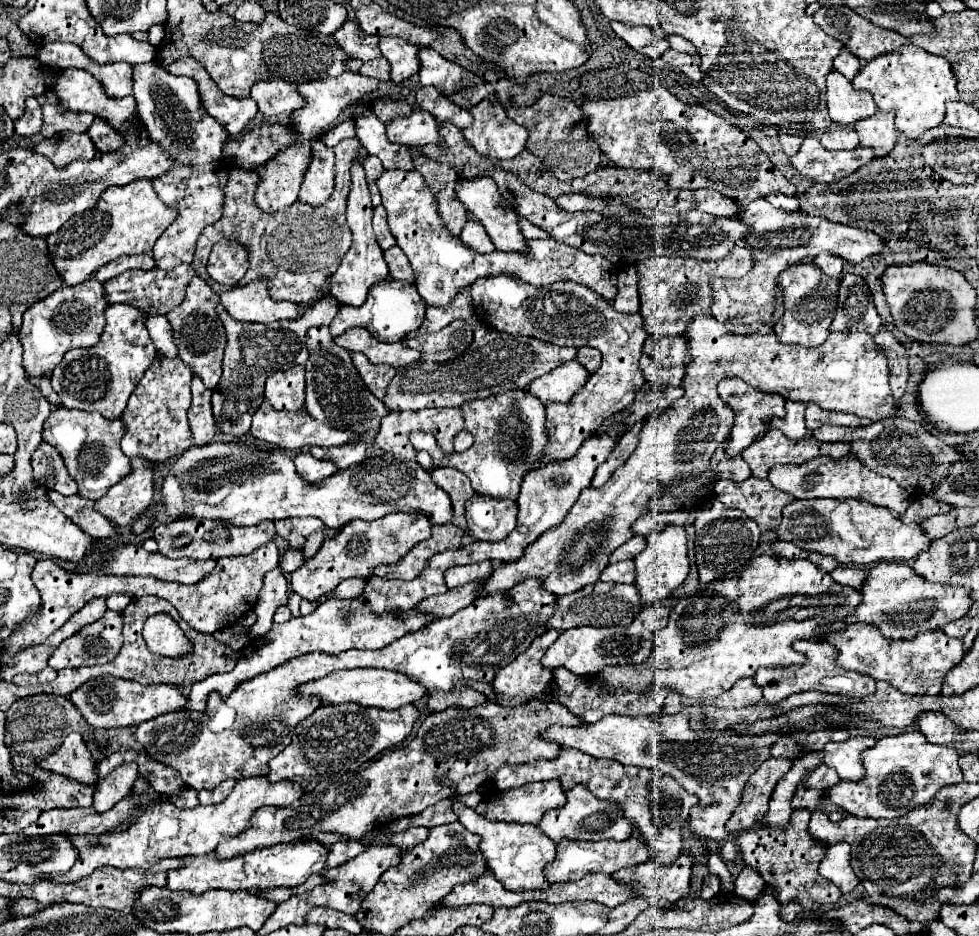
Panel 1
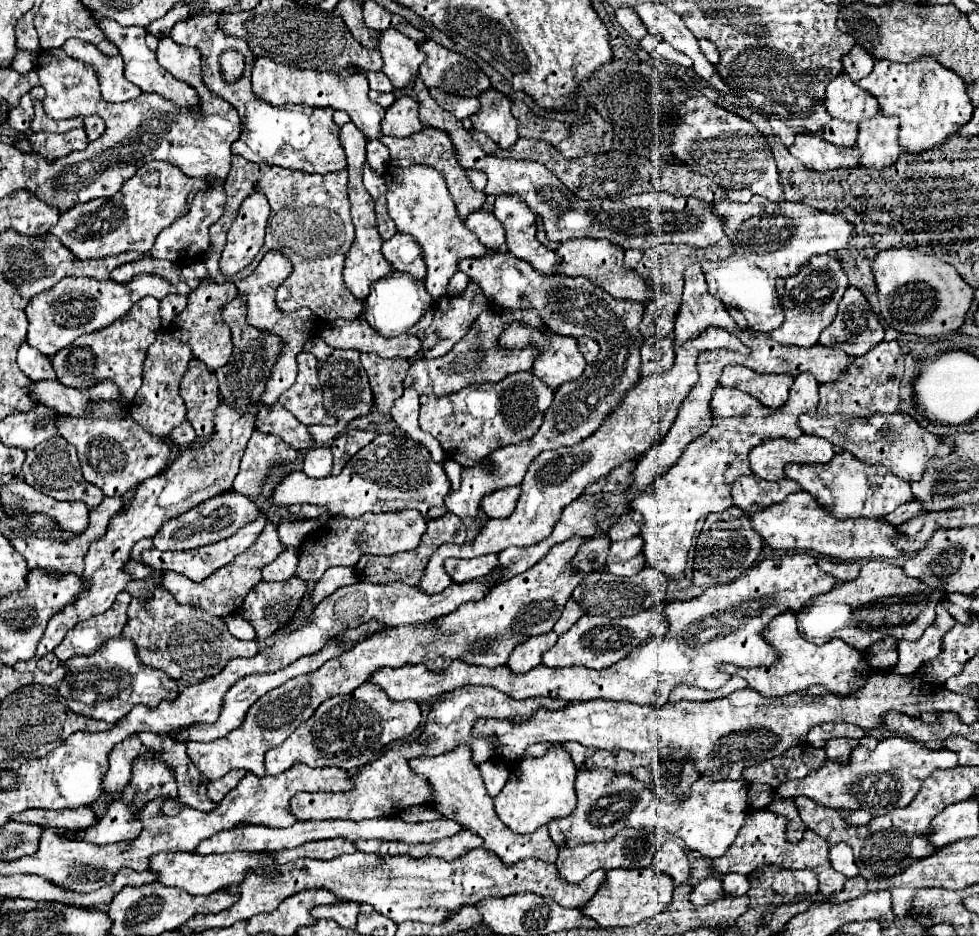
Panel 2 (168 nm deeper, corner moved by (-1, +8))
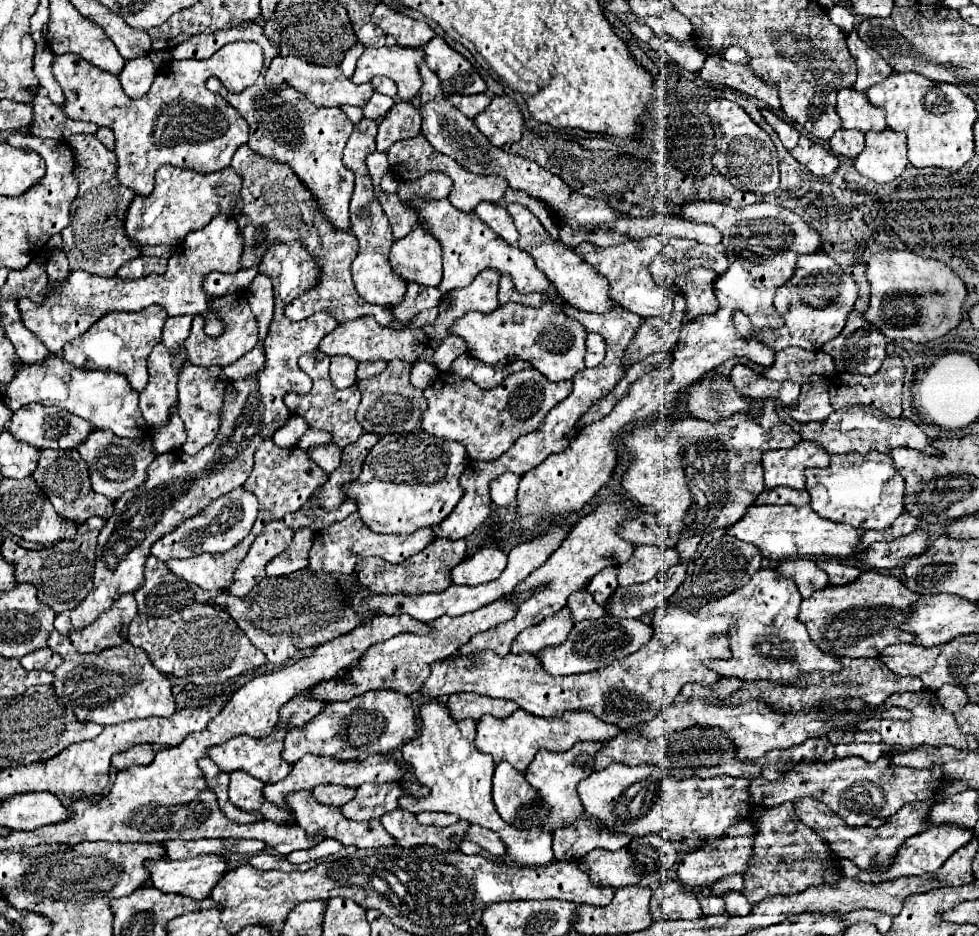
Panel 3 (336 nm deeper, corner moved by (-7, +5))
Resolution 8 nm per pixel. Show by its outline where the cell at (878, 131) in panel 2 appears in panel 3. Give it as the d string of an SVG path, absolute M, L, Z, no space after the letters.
M890 128L882 132L866 132L866 148L856 156L854 166L862 176L878 184L892 182L908 166L906 134Z

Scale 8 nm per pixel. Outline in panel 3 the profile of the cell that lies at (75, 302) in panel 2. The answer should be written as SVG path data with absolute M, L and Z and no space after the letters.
M218 214L212 222L192 234L188 234L178 250L168 260L168 270L160 276L144 276L138 280L120 280L120 278L100 278L88 272L70 272L62 282L52 282L54 288L48 294L42 306L32 304L30 300L20 300L20 316L24 326L34 332L42 344L58 354L66 342L82 336L92 324L96 324L104 314L110 312L140 312L152 304L166 308L170 316L176 314L204 314L206 316L206 334L218 336L222 332L222 322L210 314L208 296L202 290L202 278L210 272L238 272L242 254L242 236L238 234L238 224L226 216Z

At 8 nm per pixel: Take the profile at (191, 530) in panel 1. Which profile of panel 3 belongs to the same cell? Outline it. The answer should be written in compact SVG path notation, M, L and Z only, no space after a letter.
M244 488L234 490L232 494L226 494L224 498L218 498L216 502L212 502L208 510L202 510L200 514L196 514L194 518L178 526L174 532L154 542L152 554L158 560L166 562L170 558L190 558L202 552L226 552L248 536L248 532L256 522L256 514L258 514L258 500Z

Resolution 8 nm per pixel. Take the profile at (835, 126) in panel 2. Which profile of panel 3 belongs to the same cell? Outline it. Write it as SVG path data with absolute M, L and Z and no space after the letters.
M836 130L830 138L830 148L834 154L856 158L864 150L864 134L858 130Z

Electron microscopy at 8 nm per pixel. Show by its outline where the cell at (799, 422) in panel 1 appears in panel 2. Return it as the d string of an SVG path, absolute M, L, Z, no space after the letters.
M812 375L796 377L790 389L790 397L780 409L771 409L762 403L756 405L754 397L744 391L716 387L710 401L710 429L704 435L696 437L690 447L684 449L674 467L664 475L658 475L652 485L646 487L644 493L634 497L630 503L630 507L644 517L642 537L648 563L668 577L680 575L686 567L686 557L692 545L696 523L700 519L704 521L710 513L722 513L732 507L732 483L742 475L752 475L748 461L750 449L766 440L778 438L778 435L786 439L798 439L802 431L798 431L796 419L802 413L814 415L818 399L818 381Z

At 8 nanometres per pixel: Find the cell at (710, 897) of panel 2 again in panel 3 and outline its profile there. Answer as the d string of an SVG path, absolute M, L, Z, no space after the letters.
M732 892L732 894L722 894L722 900L726 904L726 912L732 914L732 916L744 916L750 912L752 904L746 902L746 896L740 894L740 892Z

